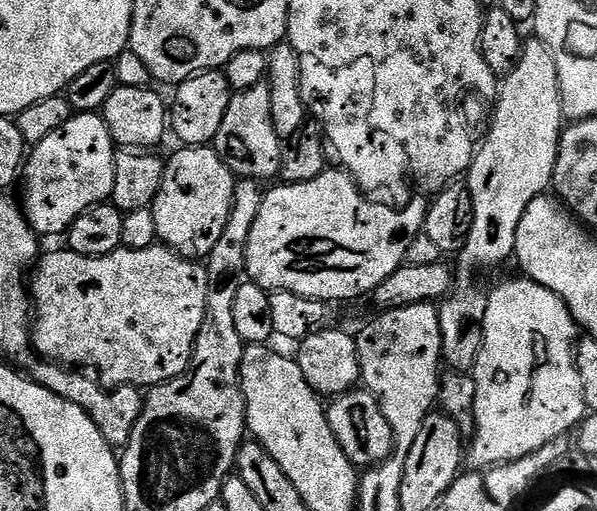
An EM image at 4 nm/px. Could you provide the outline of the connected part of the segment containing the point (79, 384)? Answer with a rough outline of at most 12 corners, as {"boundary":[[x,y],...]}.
{"boundary":[[36,360],[28,373],[79,404],[110,447],[135,432],[145,394],[106,388],[77,368]]}

